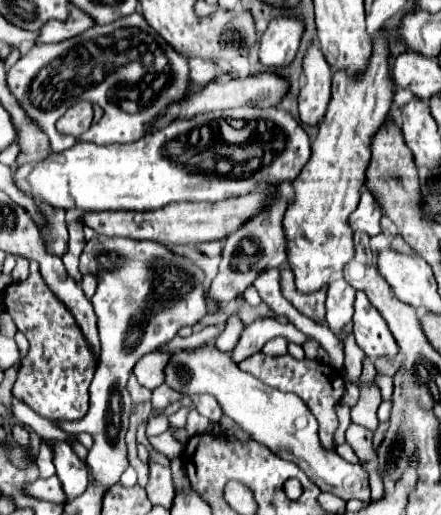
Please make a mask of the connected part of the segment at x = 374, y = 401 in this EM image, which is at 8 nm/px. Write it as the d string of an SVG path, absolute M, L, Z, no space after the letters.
M360 380L357 387L360 397L351 409L351 420L374 432L379 425L376 411L382 402L380 390L375 384L363 384Z

